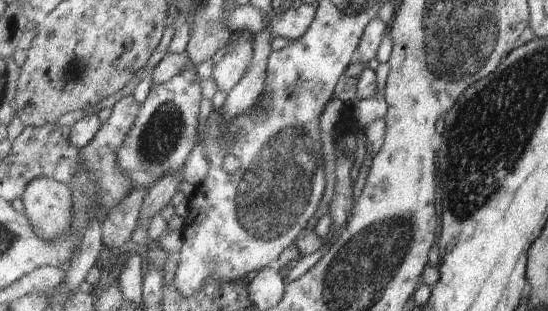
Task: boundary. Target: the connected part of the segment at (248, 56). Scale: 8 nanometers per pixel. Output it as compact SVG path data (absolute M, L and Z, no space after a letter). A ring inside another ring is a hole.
M242 29L233 33L234 41L230 41L222 60L213 67L212 78L221 91L230 94L254 61L252 31Z

